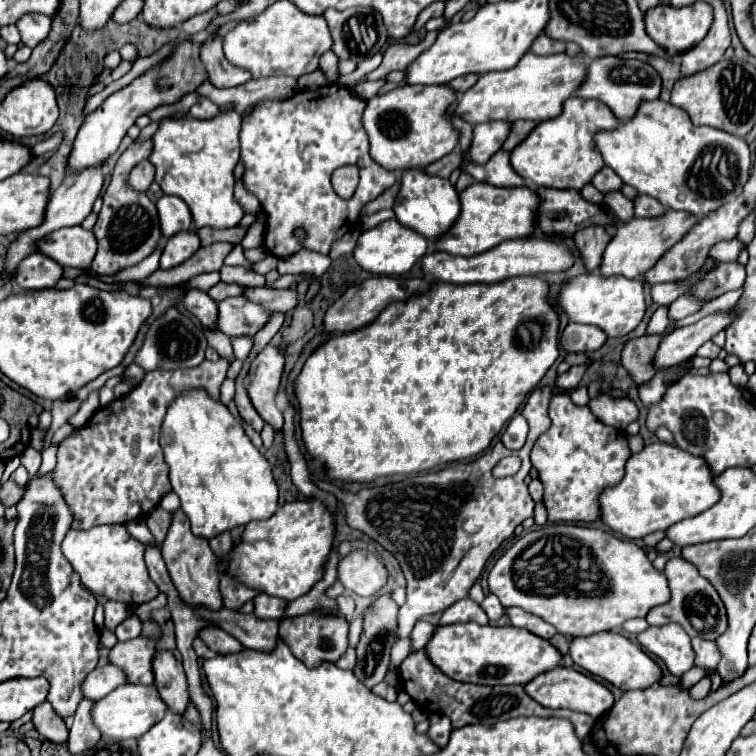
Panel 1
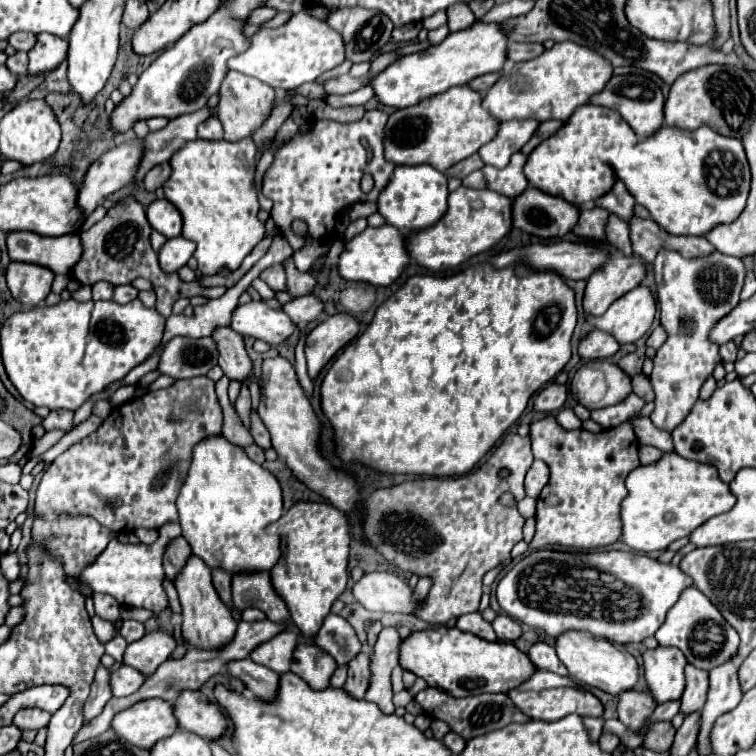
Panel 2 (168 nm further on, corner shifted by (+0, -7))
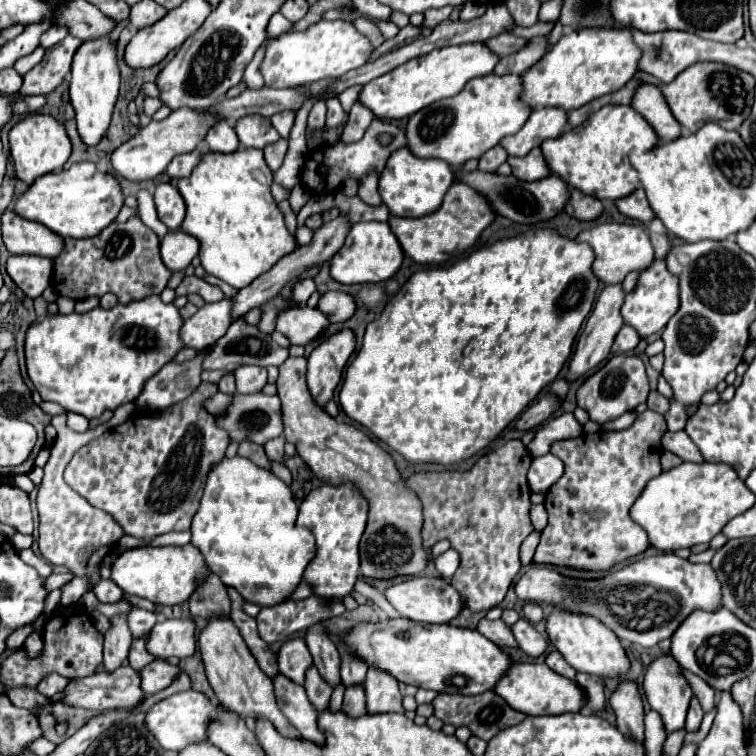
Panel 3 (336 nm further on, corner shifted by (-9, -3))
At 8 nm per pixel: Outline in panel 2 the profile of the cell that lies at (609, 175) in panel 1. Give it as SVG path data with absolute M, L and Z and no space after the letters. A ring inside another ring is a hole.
M617 180L617 182L613 184L613 188L611 188L607 194L603 194L601 198L595 200L595 206L605 208L607 212L617 214L621 220L627 222L627 220L633 216L635 200L633 200L633 196L627 192L625 184L623 184L621 180Z

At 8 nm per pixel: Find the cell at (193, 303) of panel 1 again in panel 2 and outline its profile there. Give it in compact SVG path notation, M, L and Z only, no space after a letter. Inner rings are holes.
M215 328L211 334L219 352L219 366L231 380L243 382L251 372L251 360L247 356L243 338L231 328Z

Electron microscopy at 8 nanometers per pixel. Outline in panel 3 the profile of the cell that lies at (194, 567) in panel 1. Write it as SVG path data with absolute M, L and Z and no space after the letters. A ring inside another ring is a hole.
M210 620L198 638L202 660L206 666L206 676L216 694L216 704L220 704L220 708L226 712L238 714L246 722L256 722L258 718L266 718L284 738L300 740L302 738L300 732L296 732L296 728L288 722L288 718L280 712L276 704L272 680L268 680L268 676L260 672L256 660L252 660L252 654L248 654L248 646L238 634L240 632L234 628L230 620Z

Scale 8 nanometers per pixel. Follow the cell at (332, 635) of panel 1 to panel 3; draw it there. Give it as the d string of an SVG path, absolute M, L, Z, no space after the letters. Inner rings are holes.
M312 666L308 670L308 676L306 676L306 694L308 694L308 700L312 702L312 706L316 708L316 712L324 712L328 708L328 702L330 702L330 694L332 694L332 688L328 684L324 684L324 680L320 678L320 674L316 672L316 668Z

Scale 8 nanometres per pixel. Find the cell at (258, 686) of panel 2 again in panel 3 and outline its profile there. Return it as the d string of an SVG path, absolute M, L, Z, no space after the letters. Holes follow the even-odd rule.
M276 676L274 680L274 690L276 690L276 700L278 708L284 712L284 716L290 720L290 724L310 742L324 746L324 734L318 728L318 714L308 704L306 690L298 684L292 684L286 676Z

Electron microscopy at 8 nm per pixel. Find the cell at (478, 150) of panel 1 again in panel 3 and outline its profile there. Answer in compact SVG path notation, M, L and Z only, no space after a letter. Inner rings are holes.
M536 108L524 128L512 136L506 136L500 144L510 156L524 156L544 140L562 136L566 132L566 124L568 114L564 108Z

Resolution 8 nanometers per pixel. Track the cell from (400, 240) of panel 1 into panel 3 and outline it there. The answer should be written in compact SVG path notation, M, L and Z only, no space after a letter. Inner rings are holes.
M356 222L344 246L330 260L330 276L340 284L376 284L392 278L404 260L404 252L388 222Z

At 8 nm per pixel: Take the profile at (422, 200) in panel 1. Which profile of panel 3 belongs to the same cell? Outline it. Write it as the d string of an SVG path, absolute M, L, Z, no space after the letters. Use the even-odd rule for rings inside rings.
M408 146L390 154L378 182L382 202L388 206L392 216L418 218L440 208L446 190L452 184L452 168L444 160L420 160L410 152Z

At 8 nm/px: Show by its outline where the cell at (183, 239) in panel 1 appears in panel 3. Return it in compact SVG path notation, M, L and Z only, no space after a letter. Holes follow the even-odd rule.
M170 230L160 242L160 256L166 268L176 272L190 266L190 262L198 254L198 248L200 246L194 236L188 236L182 230Z

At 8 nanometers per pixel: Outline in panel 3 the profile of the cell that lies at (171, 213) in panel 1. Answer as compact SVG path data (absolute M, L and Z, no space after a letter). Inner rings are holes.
M158 182L156 192L154 192L154 204L158 210L158 218L170 230L178 230L186 216L186 204L178 188L172 186L170 182Z

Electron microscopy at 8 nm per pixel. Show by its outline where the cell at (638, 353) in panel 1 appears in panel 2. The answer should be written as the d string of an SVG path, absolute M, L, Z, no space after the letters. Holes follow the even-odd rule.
M639 372L635 376L631 376L631 386L633 386L633 392L637 396L641 396L645 402L651 402L655 396L653 396L653 386L651 386L651 380L647 374Z

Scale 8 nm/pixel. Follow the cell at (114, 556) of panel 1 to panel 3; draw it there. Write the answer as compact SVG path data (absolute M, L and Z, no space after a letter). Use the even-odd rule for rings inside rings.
M148 546L122 552L112 564L112 580L126 592L148 598L158 606L174 606L186 602L192 592L208 578L210 568L204 564L200 550L186 546Z

